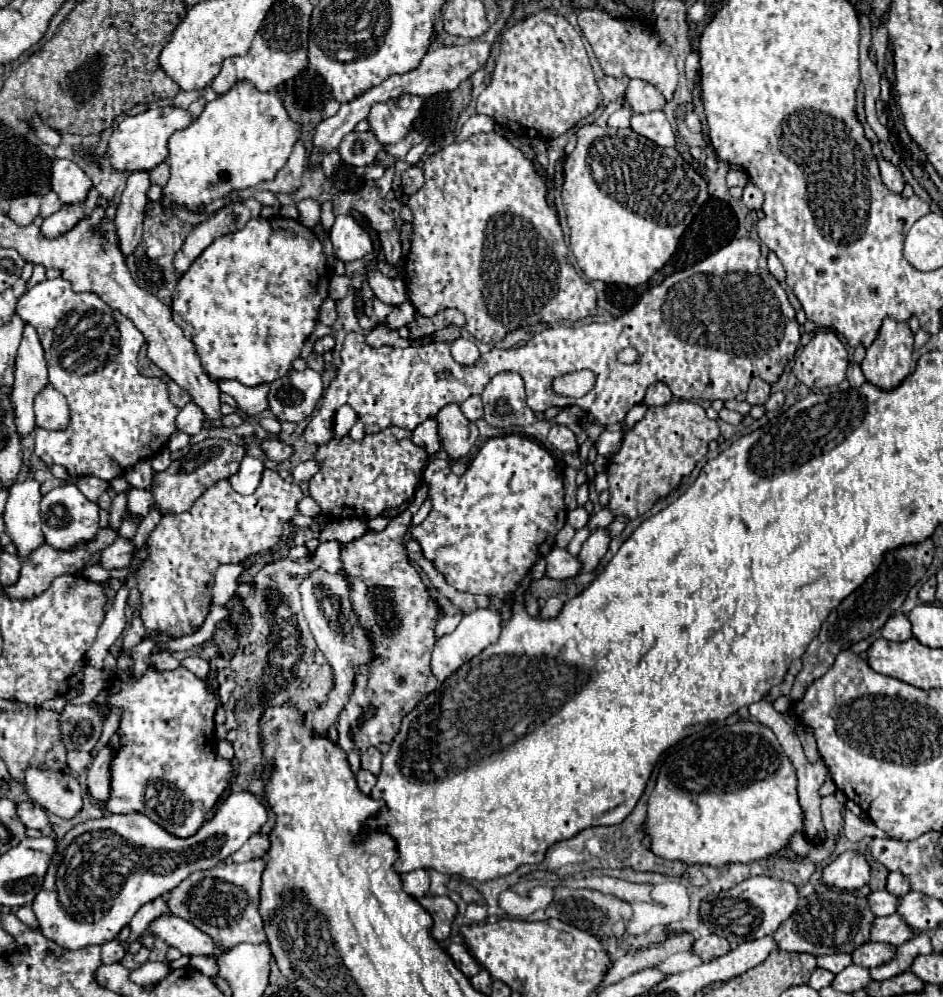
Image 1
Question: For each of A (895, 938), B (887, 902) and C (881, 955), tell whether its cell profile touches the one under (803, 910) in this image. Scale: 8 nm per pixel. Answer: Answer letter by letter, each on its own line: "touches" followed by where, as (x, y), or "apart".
A: touches (872, 927)
B: touches (870, 907)
C: touches (860, 945)

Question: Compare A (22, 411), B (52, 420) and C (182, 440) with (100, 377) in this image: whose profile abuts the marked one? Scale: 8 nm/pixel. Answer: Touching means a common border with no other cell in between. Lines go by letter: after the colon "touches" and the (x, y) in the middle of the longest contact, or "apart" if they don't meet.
A: touches (42, 348)
B: touches (68, 409)
C: touches (169, 438)

